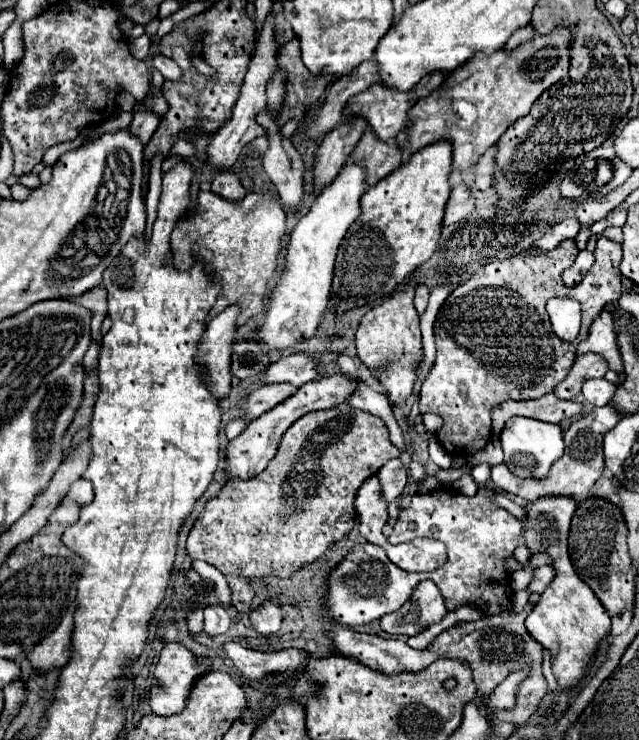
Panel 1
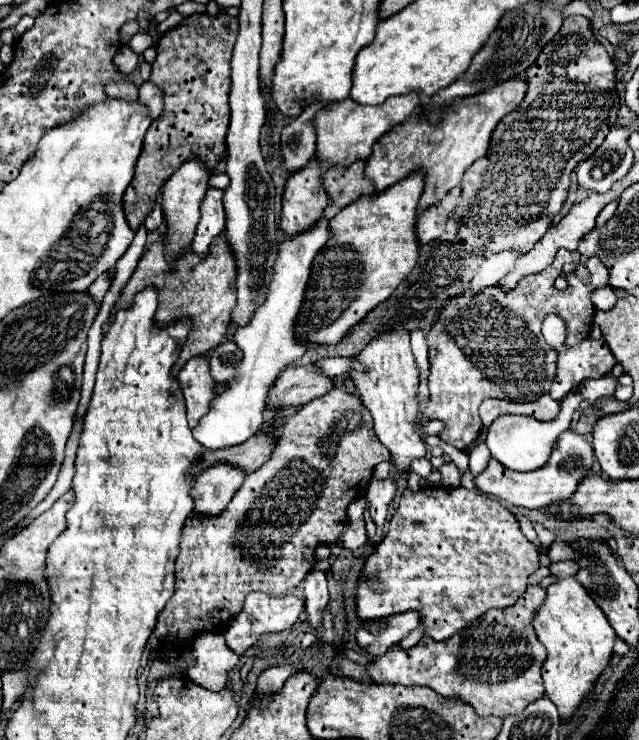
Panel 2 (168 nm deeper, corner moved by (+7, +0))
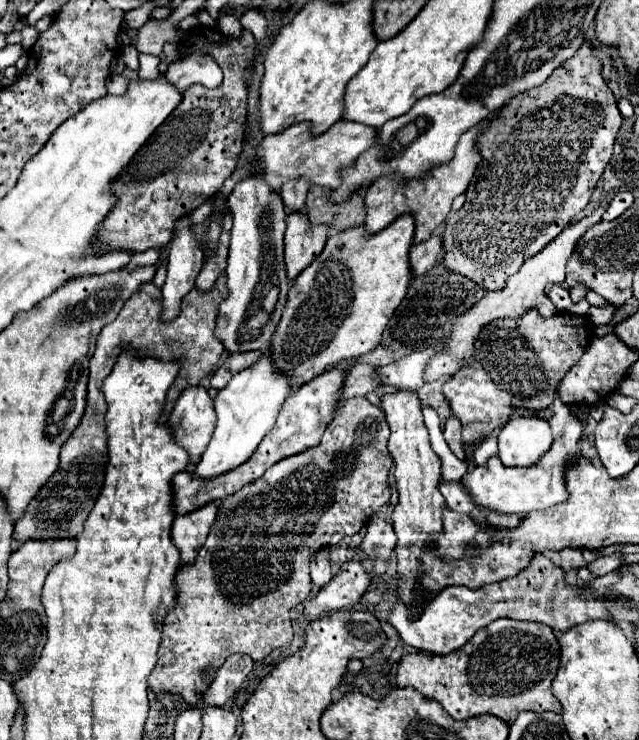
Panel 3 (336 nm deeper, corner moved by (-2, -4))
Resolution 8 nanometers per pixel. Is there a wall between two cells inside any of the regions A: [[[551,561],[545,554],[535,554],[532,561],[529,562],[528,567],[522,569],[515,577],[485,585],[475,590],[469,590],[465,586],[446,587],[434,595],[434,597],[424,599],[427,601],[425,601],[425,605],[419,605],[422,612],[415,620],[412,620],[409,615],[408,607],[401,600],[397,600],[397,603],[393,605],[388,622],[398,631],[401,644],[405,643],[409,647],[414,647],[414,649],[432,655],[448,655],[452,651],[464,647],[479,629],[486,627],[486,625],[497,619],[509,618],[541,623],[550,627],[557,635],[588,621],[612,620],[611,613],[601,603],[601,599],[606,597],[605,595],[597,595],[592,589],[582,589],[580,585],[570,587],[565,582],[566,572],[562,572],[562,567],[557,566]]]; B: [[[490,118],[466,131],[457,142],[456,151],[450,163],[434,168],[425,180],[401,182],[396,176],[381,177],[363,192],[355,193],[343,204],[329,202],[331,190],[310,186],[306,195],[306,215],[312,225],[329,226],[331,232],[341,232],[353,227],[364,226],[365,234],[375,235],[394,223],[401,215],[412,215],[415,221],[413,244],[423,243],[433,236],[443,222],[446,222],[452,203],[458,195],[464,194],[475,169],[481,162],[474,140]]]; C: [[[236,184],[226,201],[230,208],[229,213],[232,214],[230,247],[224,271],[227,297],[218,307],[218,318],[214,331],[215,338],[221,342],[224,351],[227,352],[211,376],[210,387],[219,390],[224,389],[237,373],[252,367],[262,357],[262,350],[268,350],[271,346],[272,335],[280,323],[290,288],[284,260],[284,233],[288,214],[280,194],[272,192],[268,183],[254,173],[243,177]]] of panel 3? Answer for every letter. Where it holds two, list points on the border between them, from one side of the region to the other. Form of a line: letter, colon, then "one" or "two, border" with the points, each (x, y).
A: one
B: two, border (363, 192), (364, 209), (364, 225)
C: two, border (261, 351), (253, 349), (227, 355)

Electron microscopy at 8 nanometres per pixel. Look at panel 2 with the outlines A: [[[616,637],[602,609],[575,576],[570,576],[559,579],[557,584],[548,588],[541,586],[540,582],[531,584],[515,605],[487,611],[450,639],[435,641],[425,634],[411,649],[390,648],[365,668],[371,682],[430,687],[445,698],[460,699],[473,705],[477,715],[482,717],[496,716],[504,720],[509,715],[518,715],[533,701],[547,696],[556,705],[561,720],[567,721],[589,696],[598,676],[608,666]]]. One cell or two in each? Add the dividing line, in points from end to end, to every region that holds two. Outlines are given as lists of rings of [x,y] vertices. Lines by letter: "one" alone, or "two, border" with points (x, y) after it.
A: two, border (546, 588), (545, 596), (531, 621), (533, 631), (546, 651), (540, 670), (545, 695)

